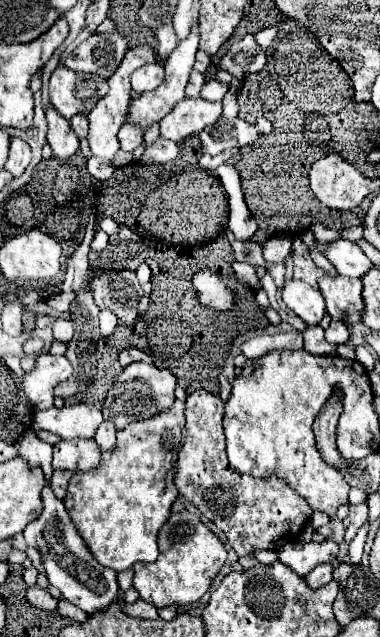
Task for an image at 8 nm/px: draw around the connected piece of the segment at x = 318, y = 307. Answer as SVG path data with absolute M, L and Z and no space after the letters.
M288 280L288 282L284 282L282 300L308 326L320 324L320 320L326 314L326 306L324 306L322 294L318 290L314 290L312 286L300 282L300 280Z

